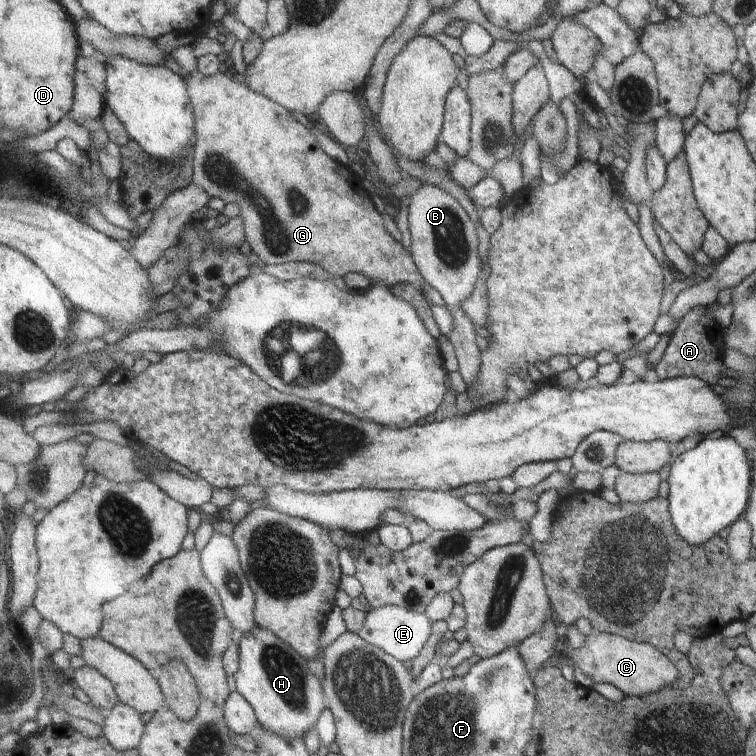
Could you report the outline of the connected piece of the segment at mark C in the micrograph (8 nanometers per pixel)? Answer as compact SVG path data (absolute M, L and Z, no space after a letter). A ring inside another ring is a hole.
M593 630L587 636L583 644L576 649L567 649L564 652L570 659L571 666L575 665L585 676L594 683L607 683L618 688L625 697L639 697L645 694L653 694L663 687L671 687L678 672L671 661L663 656L649 643L630 641L620 634L610 635L598 633Z

